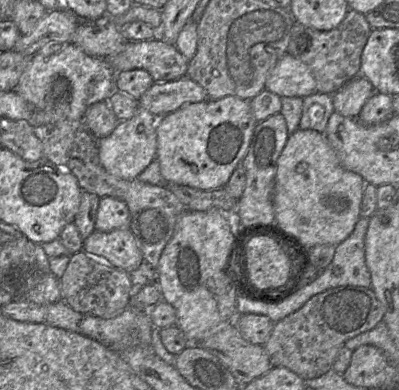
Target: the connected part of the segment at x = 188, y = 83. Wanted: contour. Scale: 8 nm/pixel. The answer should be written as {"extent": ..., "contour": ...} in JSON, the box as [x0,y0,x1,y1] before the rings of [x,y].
{"extent":[138,76,208,118],"contour":[[[187,76],[153,85],[138,100],[139,106],[157,118],[175,112],[187,104],[208,99],[206,91]]]}

